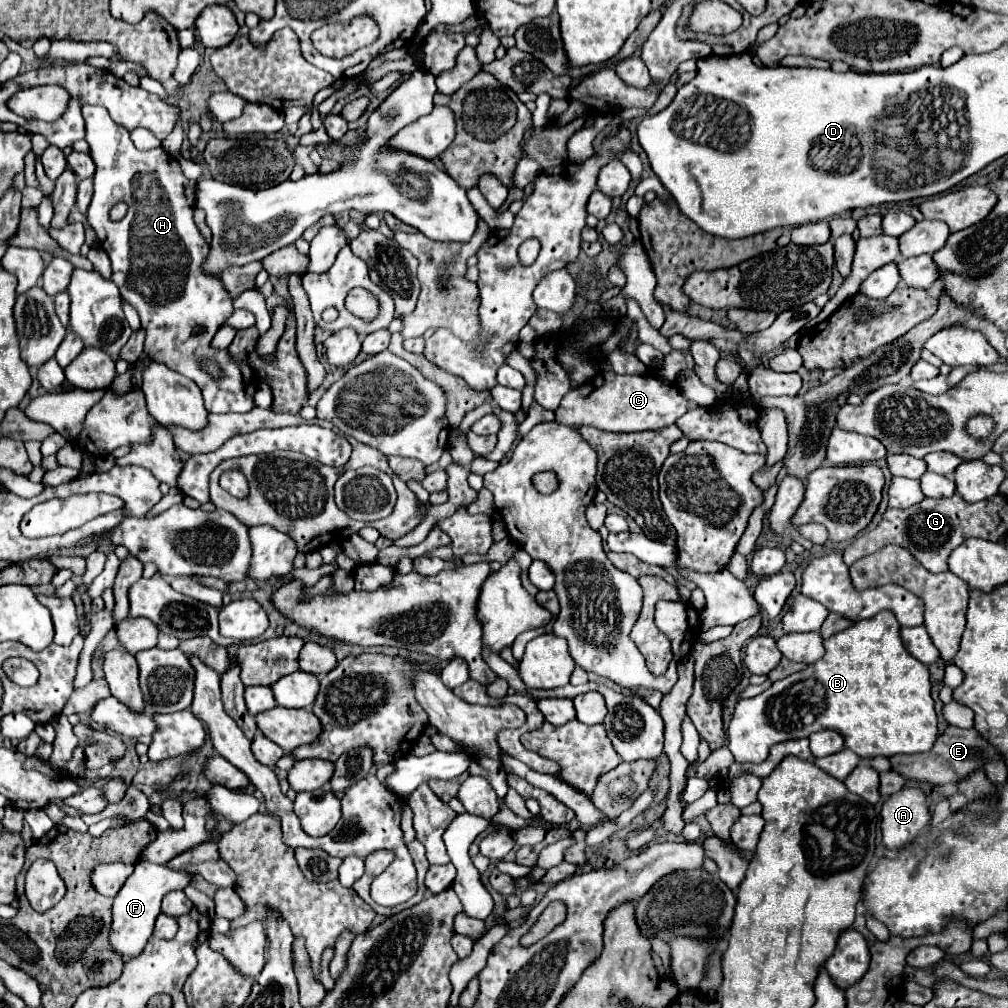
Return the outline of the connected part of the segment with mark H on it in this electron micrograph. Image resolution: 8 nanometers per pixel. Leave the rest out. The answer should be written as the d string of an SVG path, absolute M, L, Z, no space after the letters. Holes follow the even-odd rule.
M83 103L81 113L85 119L85 141L89 143L89 155L97 165L93 175L95 193L87 211L87 219L97 233L99 245L107 251L111 259L113 283L119 287L123 301L127 301L141 317L141 325L145 329L145 355L149 355L151 359L161 359L167 367L193 379L197 387L203 391L207 411L235 411L235 413L251 411L255 407L253 395L259 387L255 371L249 367L247 361L231 357L229 349L211 347L215 333L233 313L233 297L223 287L219 275L209 275L201 269L201 263L209 255L209 245L205 243L197 225L193 223L195 181L189 181L183 175L179 161L173 159L165 149L159 147L159 149L139 151L133 145L129 131L123 125L117 125L109 117L107 109ZM119 201L129 205L127 215L121 221L111 221L109 209ZM129 229L135 233L135 239L129 239ZM205 357L219 361L221 369L225 371L225 381L211 381L211 377L199 369L197 363L199 359Z

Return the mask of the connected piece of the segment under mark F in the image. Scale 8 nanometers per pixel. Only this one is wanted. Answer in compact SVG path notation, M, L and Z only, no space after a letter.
M139 861L135 865L133 875L125 881L125 885L121 887L121 891L117 893L115 901L113 901L113 921L111 921L111 929L109 929L109 945L111 951L117 953L121 959L133 959L137 955L141 955L141 951L145 949L155 919L161 913L161 899L175 889L185 889L191 883L191 875L183 873L183 871L175 871L169 869L167 865L157 865L151 861Z

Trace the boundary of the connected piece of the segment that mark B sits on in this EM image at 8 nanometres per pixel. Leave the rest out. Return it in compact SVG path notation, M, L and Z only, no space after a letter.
M881 611L871 619L857 621L849 629L825 641L825 655L821 661L815 661L803 671L775 681L767 691L753 699L741 699L735 705L731 723L727 727L727 747L733 753L735 763L759 765L767 759L769 747L775 743L809 737L811 733L831 727L835 727L833 731L839 731L845 746L861 755L861 759L929 751L937 739L937 715L931 699L929 671L923 663L907 653L899 631L901 625L893 611Z

